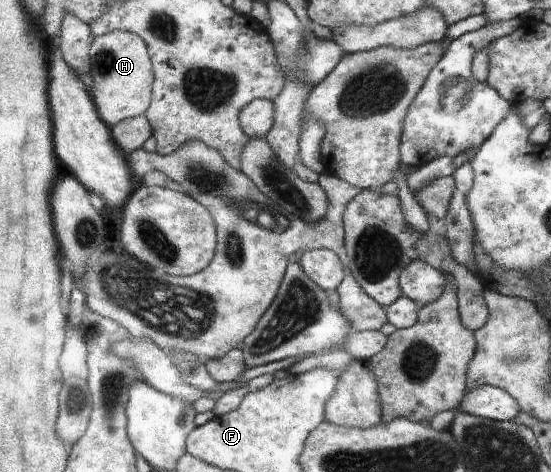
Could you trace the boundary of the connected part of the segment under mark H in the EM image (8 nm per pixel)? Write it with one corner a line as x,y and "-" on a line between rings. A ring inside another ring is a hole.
116,30
93,39
89,49
89,85
98,115
110,127
126,118
144,115
152,105
153,83
155,81
152,57
148,45
134,32

